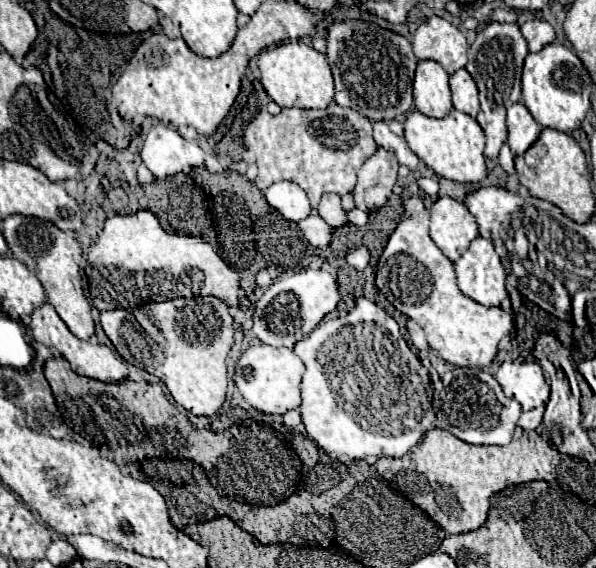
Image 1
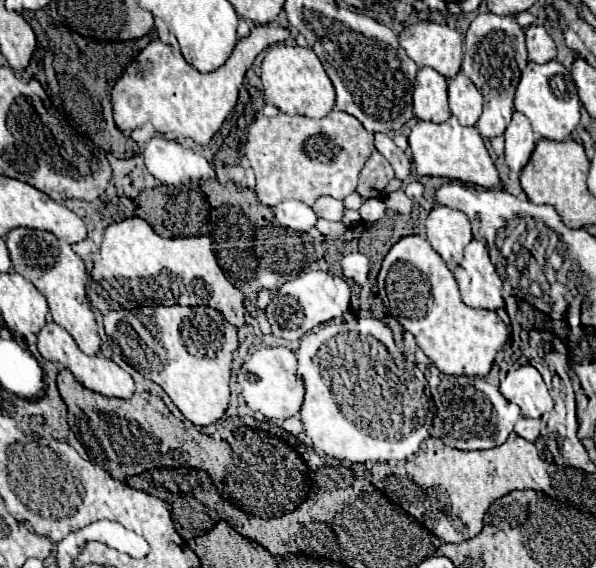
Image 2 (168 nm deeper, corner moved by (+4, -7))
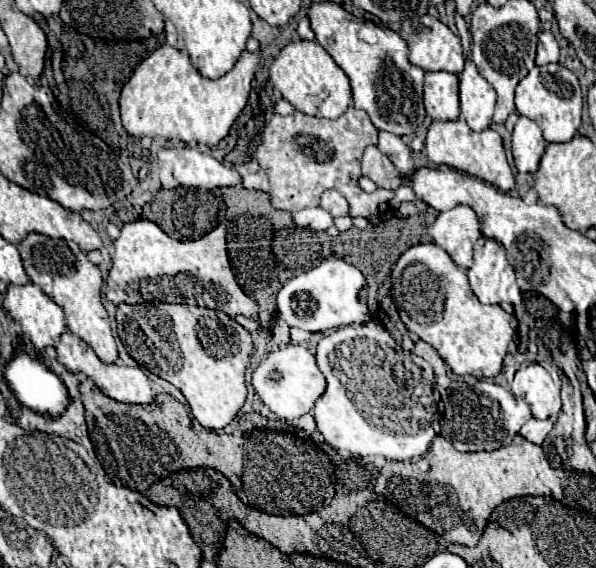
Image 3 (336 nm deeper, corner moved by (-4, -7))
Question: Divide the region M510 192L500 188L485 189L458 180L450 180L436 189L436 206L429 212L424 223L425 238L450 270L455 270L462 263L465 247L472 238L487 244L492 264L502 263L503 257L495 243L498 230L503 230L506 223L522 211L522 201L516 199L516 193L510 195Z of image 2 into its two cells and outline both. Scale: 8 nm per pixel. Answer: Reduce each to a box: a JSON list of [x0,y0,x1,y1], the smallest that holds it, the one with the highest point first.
[[434,180,522,265],[424,204,472,270]]

